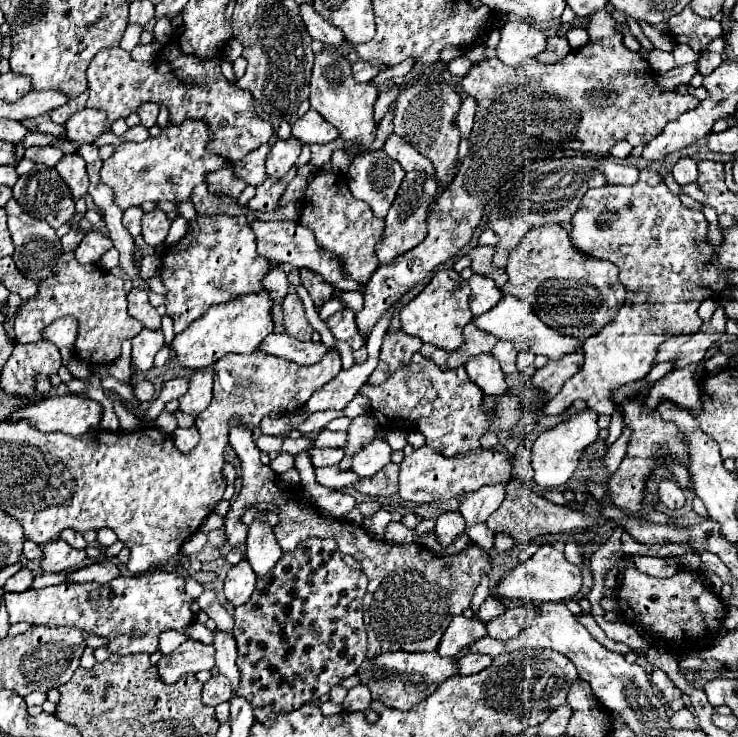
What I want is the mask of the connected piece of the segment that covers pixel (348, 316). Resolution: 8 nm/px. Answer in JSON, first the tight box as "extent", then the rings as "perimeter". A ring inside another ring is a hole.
{"extent":[326,308,364,350],"perimeter":[[[344,308],[344,310],[336,312],[334,316],[328,318],[326,324],[328,324],[328,328],[330,328],[330,332],[332,332],[332,336],[336,340],[348,342],[352,350],[360,350],[362,348],[364,340],[360,338],[360,332],[356,330],[356,322],[354,322],[354,312],[352,310]]]}

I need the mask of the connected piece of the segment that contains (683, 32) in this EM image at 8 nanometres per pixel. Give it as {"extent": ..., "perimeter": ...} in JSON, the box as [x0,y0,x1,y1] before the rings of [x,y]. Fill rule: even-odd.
{"extent":[668,6,722,52],"perimeter":[[[690,6],[668,20],[668,32],[678,44],[690,46],[694,52],[704,52],[712,38],[722,36],[722,26],[716,18],[702,18]]]}

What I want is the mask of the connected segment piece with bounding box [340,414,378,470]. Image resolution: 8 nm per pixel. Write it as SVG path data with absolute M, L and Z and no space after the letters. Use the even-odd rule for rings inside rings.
M360 414L354 420L350 420L350 428L348 428L348 446L346 446L346 456L340 462L340 466L344 470L350 468L350 458L356 450L360 450L364 444L374 440L378 422L376 418L372 418L372 414Z

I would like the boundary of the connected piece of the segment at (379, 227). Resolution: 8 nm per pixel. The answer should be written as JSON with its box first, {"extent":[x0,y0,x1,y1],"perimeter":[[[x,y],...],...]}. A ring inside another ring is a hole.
{"extent":[300,171,384,286],"perimeter":[[[319,171],[316,178],[309,182],[304,196],[306,200],[302,206],[300,224],[314,232],[322,252],[336,254],[346,276],[360,286],[366,286],[376,266],[380,266],[374,248],[384,238],[384,220],[374,218],[372,210],[362,200],[352,196],[346,178],[331,171]]]}

